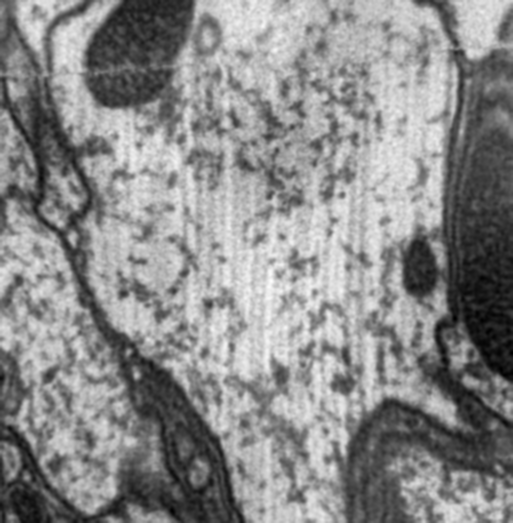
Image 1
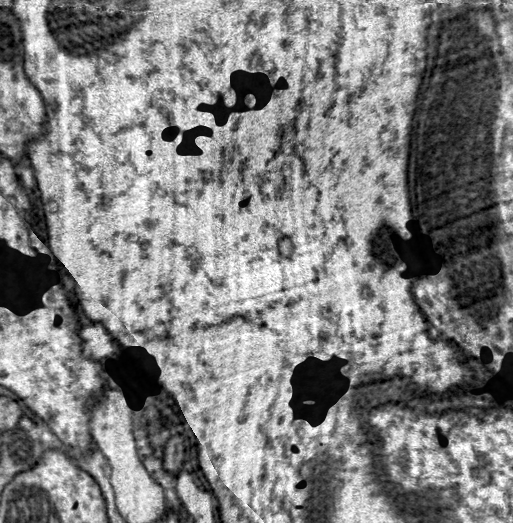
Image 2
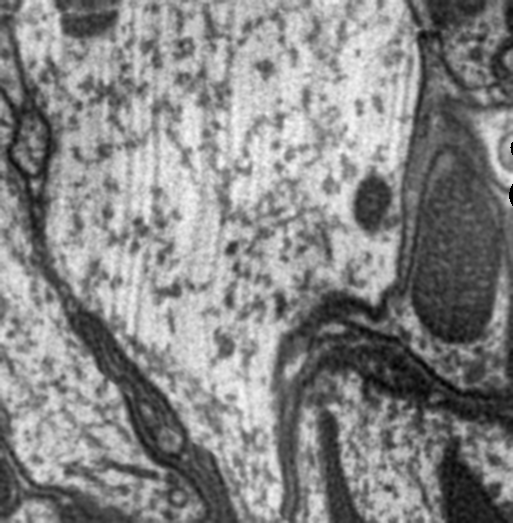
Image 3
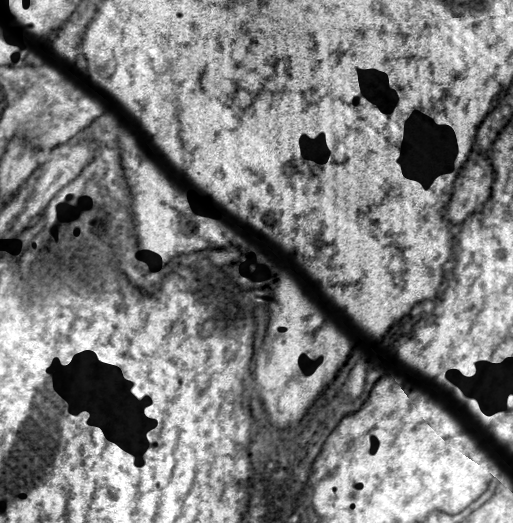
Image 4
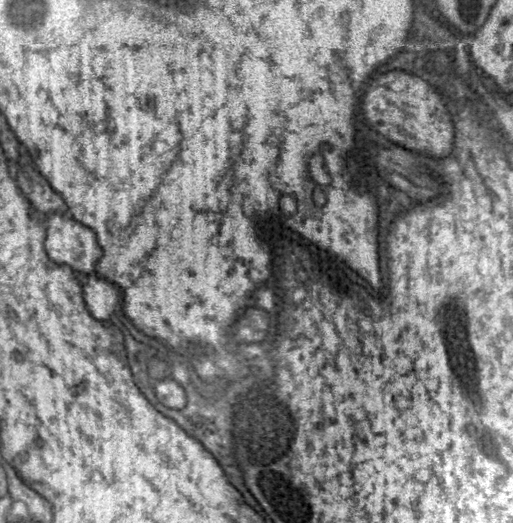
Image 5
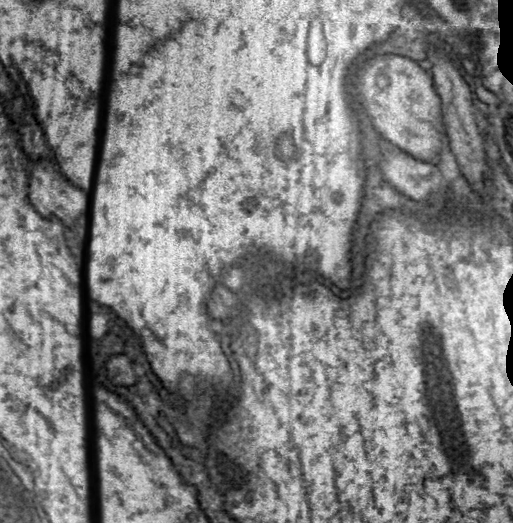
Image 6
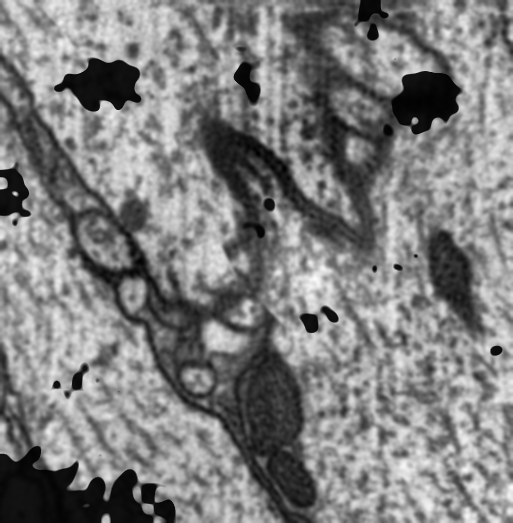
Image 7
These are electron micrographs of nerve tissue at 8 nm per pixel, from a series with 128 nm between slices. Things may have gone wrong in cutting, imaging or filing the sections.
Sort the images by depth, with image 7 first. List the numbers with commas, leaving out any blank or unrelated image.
7, 5, 6, 4, 3, 1, 2

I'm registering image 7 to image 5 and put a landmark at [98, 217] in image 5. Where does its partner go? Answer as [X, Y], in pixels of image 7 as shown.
[124, 199]

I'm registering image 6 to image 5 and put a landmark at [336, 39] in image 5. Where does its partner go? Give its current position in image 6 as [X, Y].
[311, 12]

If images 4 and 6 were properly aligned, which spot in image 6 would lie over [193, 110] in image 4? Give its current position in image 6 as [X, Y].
[290, 87]

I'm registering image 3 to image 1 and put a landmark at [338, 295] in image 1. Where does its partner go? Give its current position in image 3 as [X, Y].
[289, 251]

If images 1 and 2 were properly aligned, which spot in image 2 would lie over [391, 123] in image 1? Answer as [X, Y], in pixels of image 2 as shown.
[365, 71]

